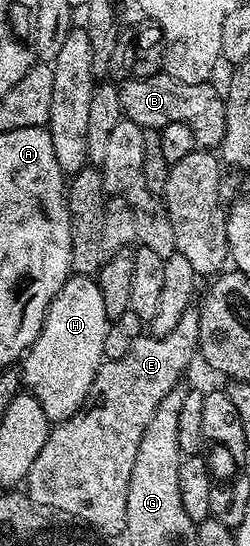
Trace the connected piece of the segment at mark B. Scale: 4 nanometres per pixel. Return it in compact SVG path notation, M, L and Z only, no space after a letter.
M166 73L153 77L134 77L126 80L119 87L121 109L129 121L141 125L144 129L158 129L173 121L181 121L193 129L196 144L203 149L219 149L225 137L226 105L224 96L210 82L197 85L185 85Z

